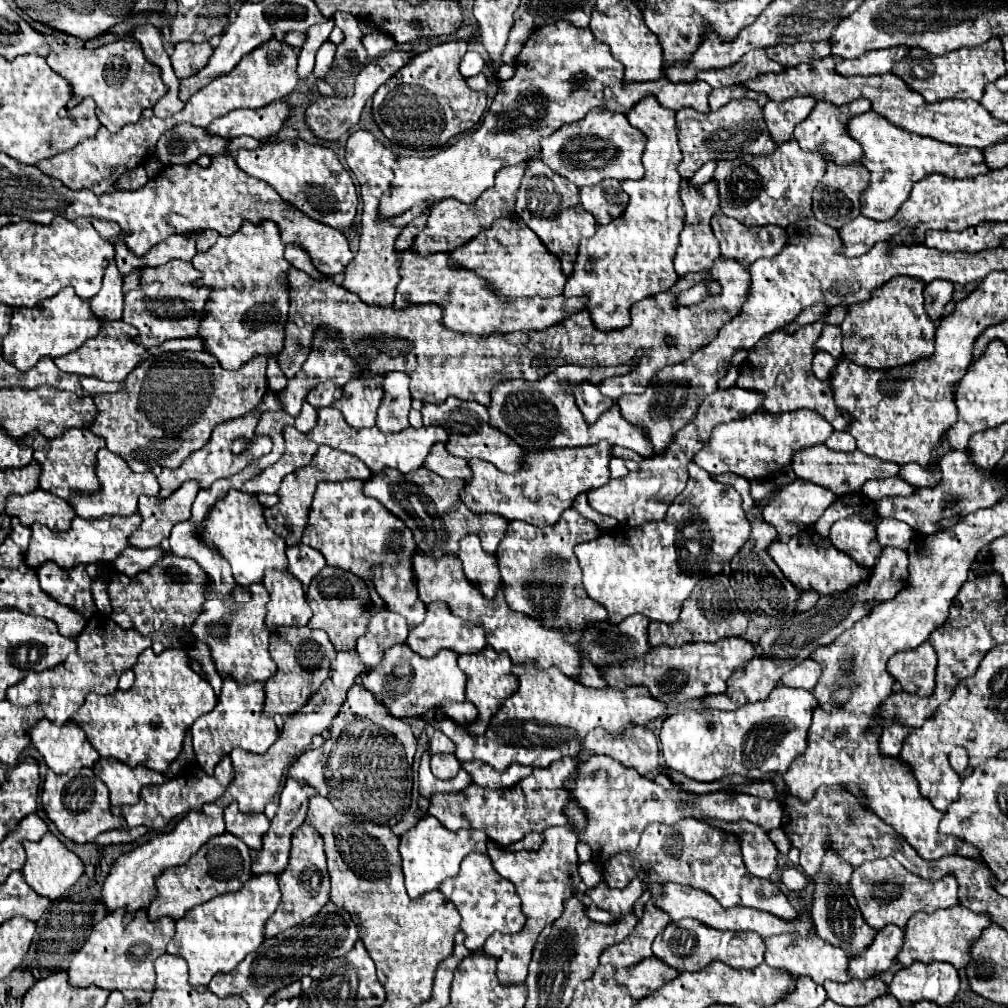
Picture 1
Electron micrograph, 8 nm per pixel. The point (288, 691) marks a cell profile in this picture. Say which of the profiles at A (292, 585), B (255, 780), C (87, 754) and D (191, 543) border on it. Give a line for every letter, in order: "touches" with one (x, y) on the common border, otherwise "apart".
A: touches (289, 626)
B: touches (329, 672)
C: apart
D: touches (271, 658)

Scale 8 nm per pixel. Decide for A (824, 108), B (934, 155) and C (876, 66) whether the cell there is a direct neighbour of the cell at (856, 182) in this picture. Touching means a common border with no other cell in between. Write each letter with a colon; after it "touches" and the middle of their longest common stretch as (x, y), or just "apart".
A: touches (843, 164)
B: touches (866, 188)
C: apart

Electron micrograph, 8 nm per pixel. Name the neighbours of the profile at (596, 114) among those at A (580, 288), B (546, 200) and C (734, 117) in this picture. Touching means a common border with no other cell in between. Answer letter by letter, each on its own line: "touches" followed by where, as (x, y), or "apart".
A: touches (642, 152)
B: touches (558, 173)
C: apart

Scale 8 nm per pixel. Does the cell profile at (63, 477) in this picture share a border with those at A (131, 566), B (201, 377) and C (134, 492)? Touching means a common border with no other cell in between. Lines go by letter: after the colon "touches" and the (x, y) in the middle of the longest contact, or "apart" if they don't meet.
A: apart
B: touches (99, 435)
C: touches (96, 477)

